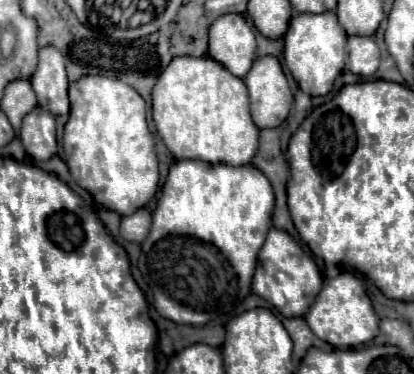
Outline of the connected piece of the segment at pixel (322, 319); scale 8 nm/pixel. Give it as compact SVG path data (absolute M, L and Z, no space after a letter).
M340 273L338 277L328 279L308 313L304 315L304 319L316 337L320 337L336 349L348 349L368 343L378 335L380 321L372 309L370 297L366 295L362 283L352 273Z

